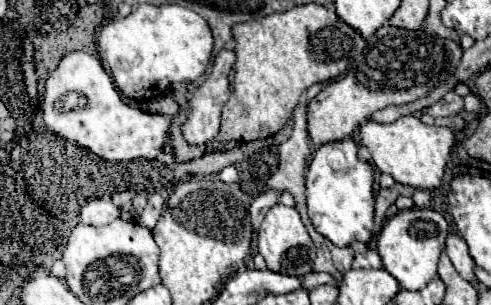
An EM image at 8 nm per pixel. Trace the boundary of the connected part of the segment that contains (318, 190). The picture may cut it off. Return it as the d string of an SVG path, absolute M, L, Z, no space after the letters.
M351 138L329 142L315 152L307 170L307 210L319 234L335 246L353 242L367 244L373 234L373 166L357 156L357 144Z

